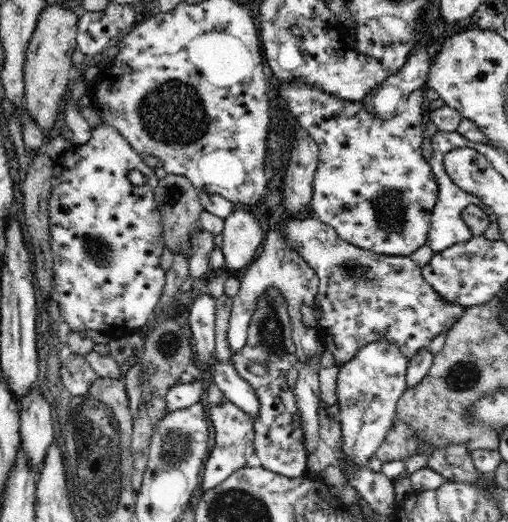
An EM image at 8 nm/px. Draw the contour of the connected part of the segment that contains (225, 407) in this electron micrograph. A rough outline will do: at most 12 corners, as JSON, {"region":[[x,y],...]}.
{"region":[[234,402],[209,403],[215,445],[199,492],[246,466],[252,417]]}

